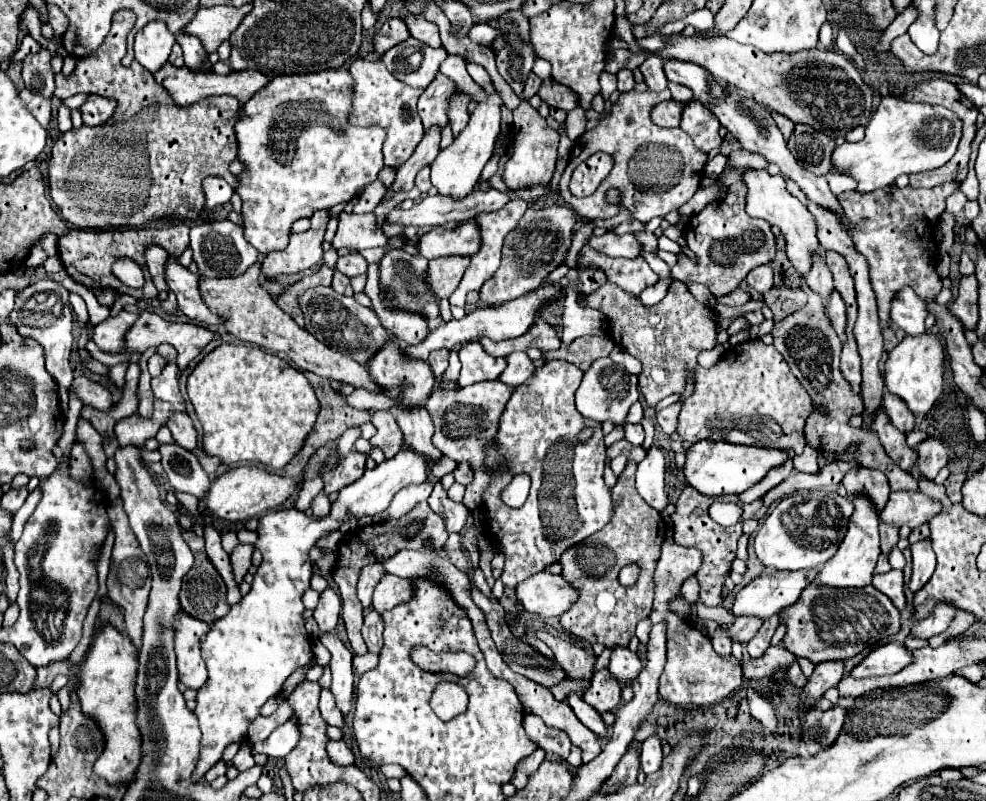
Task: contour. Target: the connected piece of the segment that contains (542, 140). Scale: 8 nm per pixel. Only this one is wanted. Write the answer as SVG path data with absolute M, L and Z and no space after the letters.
M523 101L513 111L513 155L505 165L505 173L503 173L505 185L527 187L537 183L547 183L555 171L557 145L559 145L559 133L545 123L545 119L539 115L537 109L533 109L527 101Z

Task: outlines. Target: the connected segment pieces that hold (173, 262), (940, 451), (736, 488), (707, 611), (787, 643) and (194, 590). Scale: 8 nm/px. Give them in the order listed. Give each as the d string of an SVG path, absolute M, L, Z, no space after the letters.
M175 257L167 259L165 275L167 275L167 285L175 293L179 309L183 311L183 315L187 315L189 319L193 319L205 327L217 327L217 325L225 323L223 317L215 315L205 305L205 301L199 293L199 275L181 267Z
M925 439L917 447L917 475L925 477L929 481L935 479L941 467L945 467L949 461L947 449L937 439Z
M699 441L687 447L683 473L691 487L695 487L703 495L729 495L729 493L743 493L745 489L759 483L771 467L781 465L787 461L787 453L779 449L759 449L759 447L745 447L745 445L731 445L727 441Z
M697 603L695 608L701 620L713 620L724 627L730 627L735 621L735 618L722 605L707 607Z
M811 583L811 587L803 589L799 601L783 609L779 617L781 623L787 625L783 647L795 657L807 657L815 665L835 659L853 659L901 629L897 607L871 585L863 589L827 589Z
M183 531L183 539L185 543L189 545L189 549L193 551L195 555L195 563L191 567L191 571L187 571L187 575L183 577L183 587L179 591L179 601L181 601L181 607L191 615L191 617L197 617L205 623L213 623L217 619L221 619L227 611L229 611L229 603L225 599L227 595L227 585L223 581L223 577L217 573L217 569L213 567L213 563L209 561L207 553L205 553L205 543L203 543L203 537L197 537L193 531Z

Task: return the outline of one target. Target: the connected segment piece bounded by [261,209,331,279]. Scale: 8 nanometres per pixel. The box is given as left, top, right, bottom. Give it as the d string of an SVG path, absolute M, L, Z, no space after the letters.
M329 209L315 211L311 217L311 229L305 233L293 233L287 249L269 253L263 259L261 273L267 279L273 279L281 273L299 273L323 261L323 233L327 229L327 221L331 219Z

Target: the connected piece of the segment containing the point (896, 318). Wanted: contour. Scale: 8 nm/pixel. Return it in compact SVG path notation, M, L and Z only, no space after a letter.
M911 289L897 293L891 305L893 325L903 329L907 335L925 333L925 305L919 303L919 297Z

